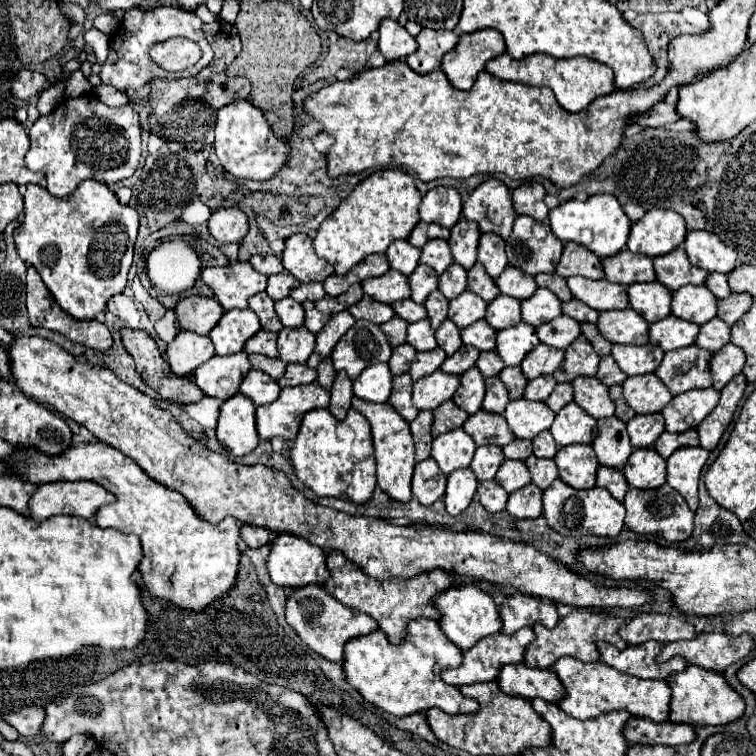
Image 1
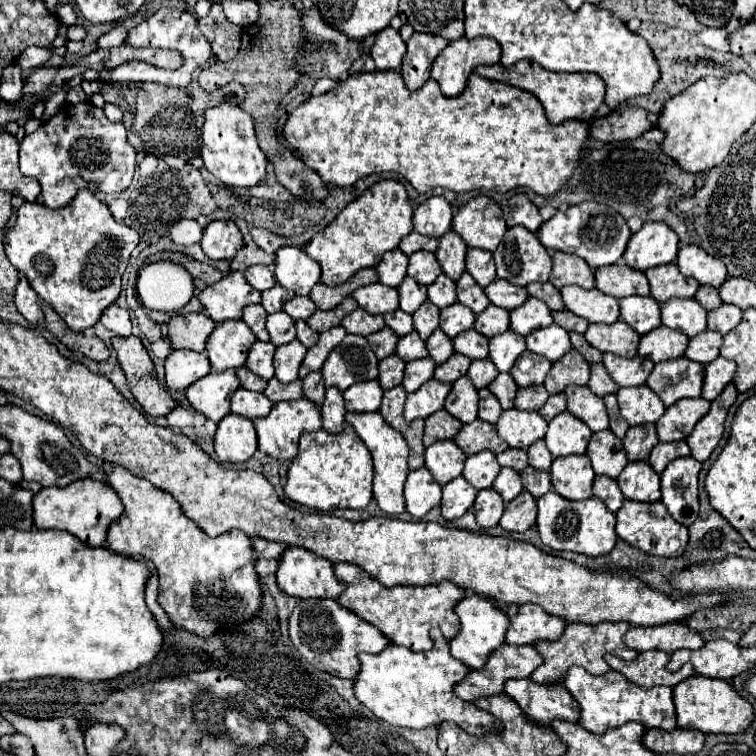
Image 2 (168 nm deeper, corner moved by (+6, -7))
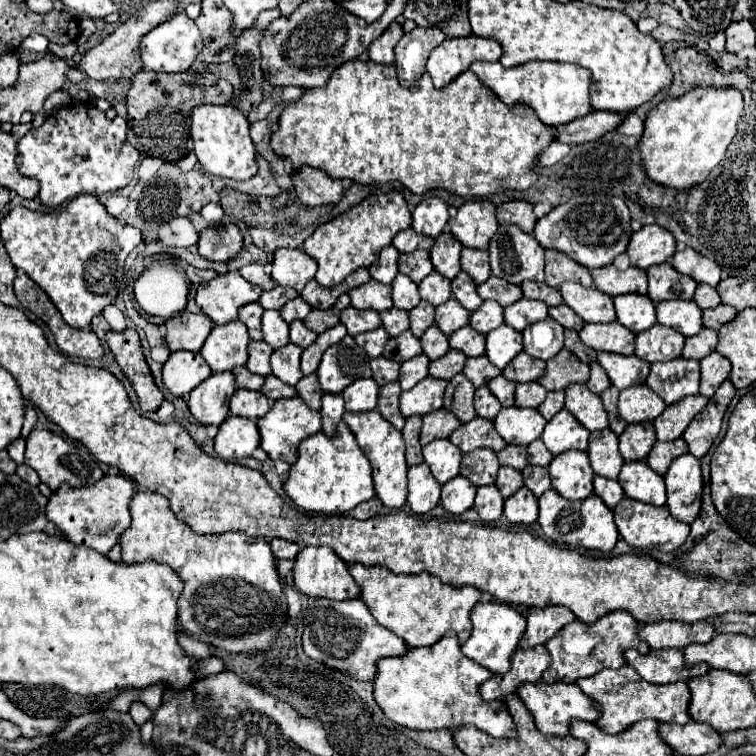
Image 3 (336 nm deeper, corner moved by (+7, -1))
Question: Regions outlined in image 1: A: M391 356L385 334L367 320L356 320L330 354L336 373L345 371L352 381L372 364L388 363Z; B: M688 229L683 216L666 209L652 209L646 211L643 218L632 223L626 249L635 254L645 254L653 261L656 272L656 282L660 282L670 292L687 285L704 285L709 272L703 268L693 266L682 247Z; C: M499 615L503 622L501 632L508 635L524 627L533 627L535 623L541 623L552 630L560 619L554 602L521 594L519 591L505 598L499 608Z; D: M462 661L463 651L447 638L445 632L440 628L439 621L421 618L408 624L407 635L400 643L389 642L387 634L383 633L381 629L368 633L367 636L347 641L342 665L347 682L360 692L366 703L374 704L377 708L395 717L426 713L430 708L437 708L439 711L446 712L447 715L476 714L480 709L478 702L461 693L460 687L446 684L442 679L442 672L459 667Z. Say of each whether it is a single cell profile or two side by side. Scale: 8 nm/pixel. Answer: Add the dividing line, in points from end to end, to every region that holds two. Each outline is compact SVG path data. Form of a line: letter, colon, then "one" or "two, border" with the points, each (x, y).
A: one
B: two, border (681, 247), (676, 247), (663, 255), (651, 258)
C: one
D: one

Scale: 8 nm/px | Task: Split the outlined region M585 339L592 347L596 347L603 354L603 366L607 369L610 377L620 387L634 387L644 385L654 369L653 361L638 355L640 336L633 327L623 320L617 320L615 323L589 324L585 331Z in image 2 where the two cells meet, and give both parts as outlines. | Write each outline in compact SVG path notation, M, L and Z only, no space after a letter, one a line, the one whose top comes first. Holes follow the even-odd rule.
M617 320L609 325L589 324L584 336L592 347L603 353L613 353L625 358L638 355L639 333L623 320Z
M604 353L602 363L619 388L646 384L654 369L653 361L639 355L625 358L613 353Z

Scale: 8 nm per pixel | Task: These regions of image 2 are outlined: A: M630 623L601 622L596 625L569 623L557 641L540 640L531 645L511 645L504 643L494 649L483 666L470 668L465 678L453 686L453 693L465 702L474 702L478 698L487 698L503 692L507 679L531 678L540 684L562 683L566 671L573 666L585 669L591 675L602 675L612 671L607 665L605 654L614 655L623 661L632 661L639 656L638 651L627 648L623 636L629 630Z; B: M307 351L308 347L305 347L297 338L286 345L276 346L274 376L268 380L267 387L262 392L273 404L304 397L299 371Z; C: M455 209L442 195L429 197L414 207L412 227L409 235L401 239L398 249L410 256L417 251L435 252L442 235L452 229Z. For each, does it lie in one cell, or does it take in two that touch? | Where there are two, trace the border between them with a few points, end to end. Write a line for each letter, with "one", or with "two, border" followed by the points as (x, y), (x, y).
A: two, border (533, 644), (532, 646), (538, 652), (542, 661), (530, 673), (530, 677)
B: two, border (274, 377), (285, 383), (298, 378)
C: two, border (414, 230), (427, 236), (433, 236), (438, 240)

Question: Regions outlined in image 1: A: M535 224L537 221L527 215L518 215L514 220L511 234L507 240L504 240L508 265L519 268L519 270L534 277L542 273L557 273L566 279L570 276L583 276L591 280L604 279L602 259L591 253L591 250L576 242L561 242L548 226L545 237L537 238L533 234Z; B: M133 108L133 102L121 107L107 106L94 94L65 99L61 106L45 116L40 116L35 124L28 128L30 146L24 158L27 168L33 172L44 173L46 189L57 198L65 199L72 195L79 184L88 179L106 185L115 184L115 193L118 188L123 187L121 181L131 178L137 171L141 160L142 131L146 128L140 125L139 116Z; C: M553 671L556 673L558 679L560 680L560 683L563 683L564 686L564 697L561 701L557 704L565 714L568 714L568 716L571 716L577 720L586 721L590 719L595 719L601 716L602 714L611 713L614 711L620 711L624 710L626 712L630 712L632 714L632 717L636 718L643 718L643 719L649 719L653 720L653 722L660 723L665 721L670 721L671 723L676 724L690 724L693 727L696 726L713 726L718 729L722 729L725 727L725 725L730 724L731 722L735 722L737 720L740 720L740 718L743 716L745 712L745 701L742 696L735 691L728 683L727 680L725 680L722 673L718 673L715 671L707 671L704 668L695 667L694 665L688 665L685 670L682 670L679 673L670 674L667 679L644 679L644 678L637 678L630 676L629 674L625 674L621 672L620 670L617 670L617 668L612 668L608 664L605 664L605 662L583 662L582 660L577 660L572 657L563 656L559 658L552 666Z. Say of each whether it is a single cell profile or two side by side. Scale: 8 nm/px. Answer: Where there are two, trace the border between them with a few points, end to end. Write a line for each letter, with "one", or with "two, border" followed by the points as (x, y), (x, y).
A: two, border (564, 243), (554, 269), (555, 272)
B: one
C: two, border (666, 679), (665, 681), (670, 690), (669, 720)

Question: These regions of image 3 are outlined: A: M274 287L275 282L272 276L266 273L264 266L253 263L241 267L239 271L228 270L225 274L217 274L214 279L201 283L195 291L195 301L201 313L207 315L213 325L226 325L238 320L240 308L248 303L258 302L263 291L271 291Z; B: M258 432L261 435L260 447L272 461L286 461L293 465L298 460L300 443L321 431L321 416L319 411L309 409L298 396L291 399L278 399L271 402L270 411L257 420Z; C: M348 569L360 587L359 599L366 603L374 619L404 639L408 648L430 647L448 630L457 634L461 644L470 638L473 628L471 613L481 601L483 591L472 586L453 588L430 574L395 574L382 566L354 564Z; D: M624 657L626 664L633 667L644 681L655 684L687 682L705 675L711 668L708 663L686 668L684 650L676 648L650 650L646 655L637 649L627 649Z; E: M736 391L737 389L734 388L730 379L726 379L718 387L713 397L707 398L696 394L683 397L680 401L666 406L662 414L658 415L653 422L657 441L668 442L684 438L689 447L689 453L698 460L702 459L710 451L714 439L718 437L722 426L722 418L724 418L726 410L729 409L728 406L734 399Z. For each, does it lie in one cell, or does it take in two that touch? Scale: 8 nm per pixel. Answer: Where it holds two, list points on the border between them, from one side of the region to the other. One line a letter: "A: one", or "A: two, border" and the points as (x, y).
A: two, border (238, 272), (251, 282), (263, 290)
B: one
C: one
D: one
E: two, border (709, 398), (707, 403), (689, 422), (682, 433), (683, 437)

